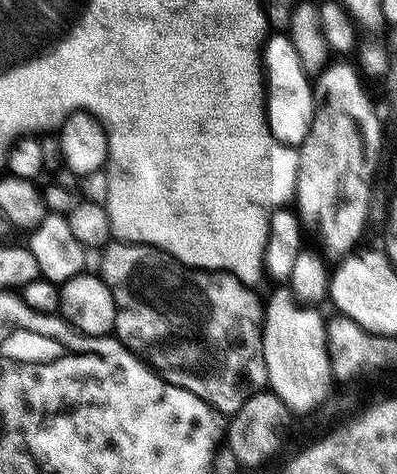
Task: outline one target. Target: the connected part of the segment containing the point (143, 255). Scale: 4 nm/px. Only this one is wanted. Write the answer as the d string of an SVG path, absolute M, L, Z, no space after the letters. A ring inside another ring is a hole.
M115 240L107 244L101 250L100 256L106 260L106 266L100 270L100 276L105 281L106 286L112 291L112 299L116 303L116 323L114 333L119 341L132 353L137 353L151 369L157 371L166 380L176 387L192 391L200 399L204 399L214 409L223 415L233 415L240 411L240 407L250 398L255 387L261 386L266 381L266 360L262 350L262 339L264 336L264 301L254 294L255 290L246 285L236 275L223 273L221 269L191 269L190 266L177 261L175 257L169 255L162 249L155 249L153 245L136 245L129 241Z

